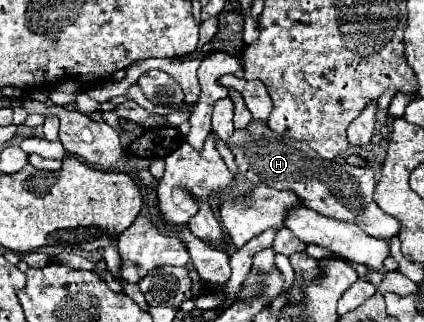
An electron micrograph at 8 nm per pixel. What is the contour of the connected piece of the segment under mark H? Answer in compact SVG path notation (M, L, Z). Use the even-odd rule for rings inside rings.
M251 120L247 128L235 130L227 140L227 146L235 156L239 172L253 184L261 182L275 190L293 192L303 206L325 216L333 216L335 220L357 224L373 238L389 242L393 236L399 234L399 220L385 214L373 202L375 172L369 166L349 166L347 162L339 160L323 160L315 150L311 150L307 142L281 136L273 132L267 122L261 120Z

